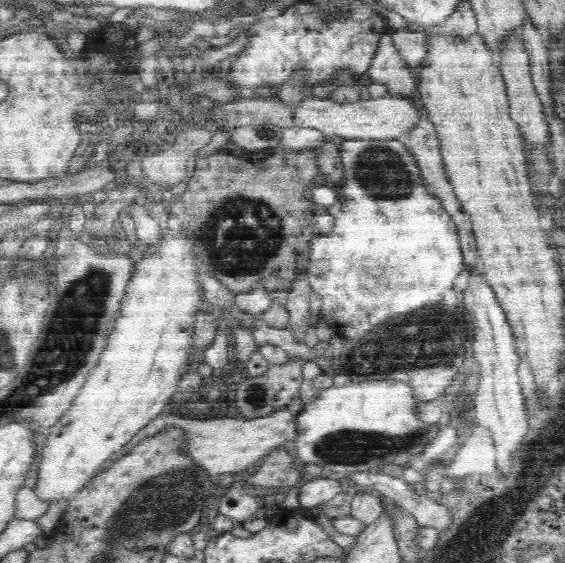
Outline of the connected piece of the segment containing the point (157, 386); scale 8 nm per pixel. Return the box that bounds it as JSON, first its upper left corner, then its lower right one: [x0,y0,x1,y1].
[34,220,203,502]

